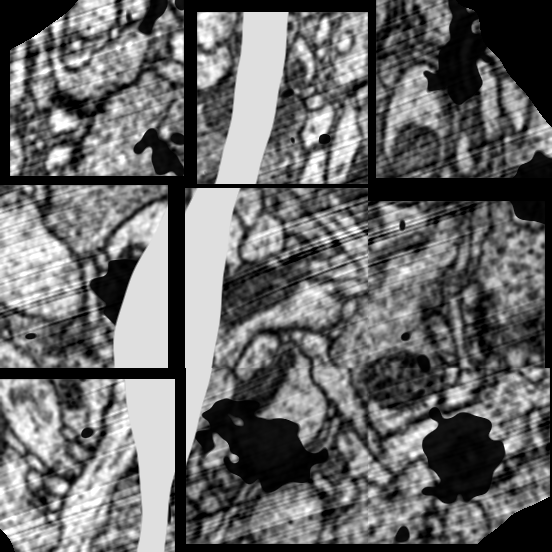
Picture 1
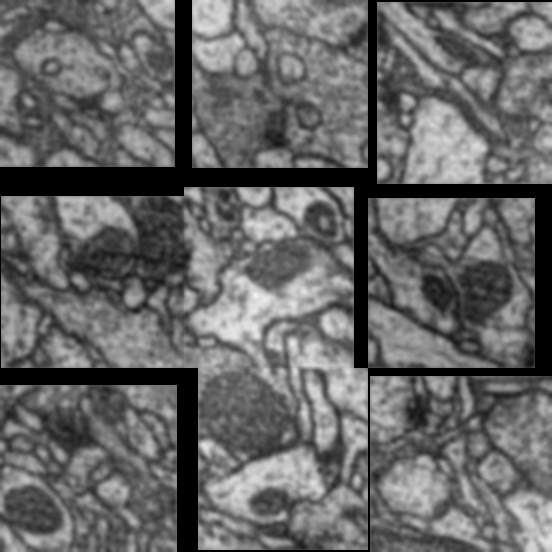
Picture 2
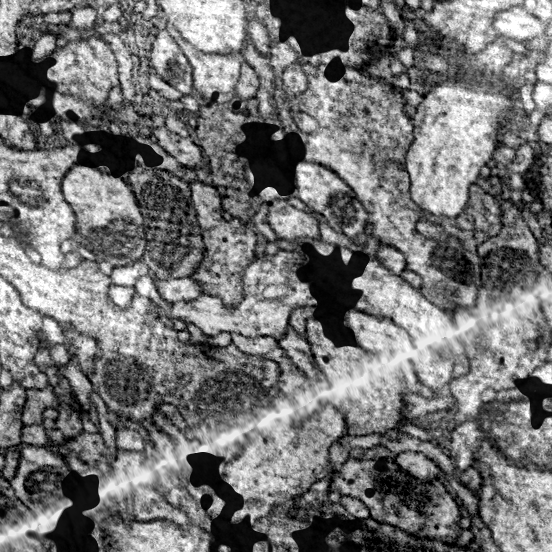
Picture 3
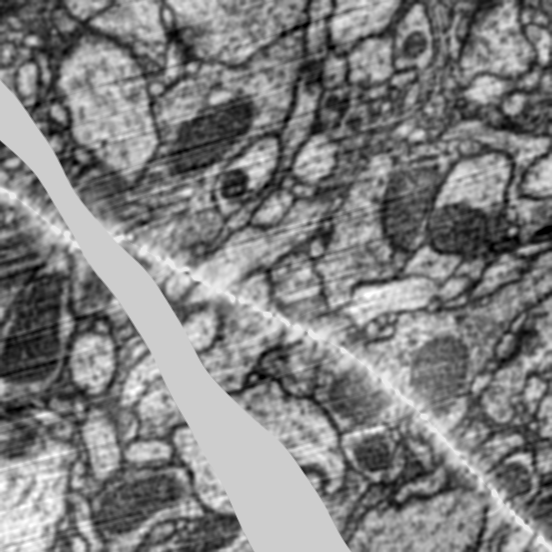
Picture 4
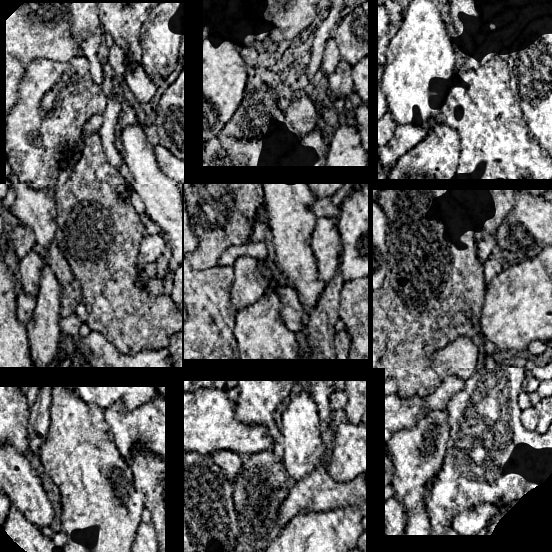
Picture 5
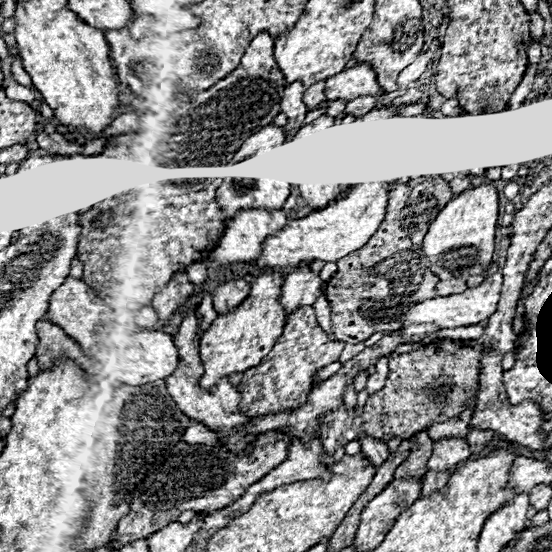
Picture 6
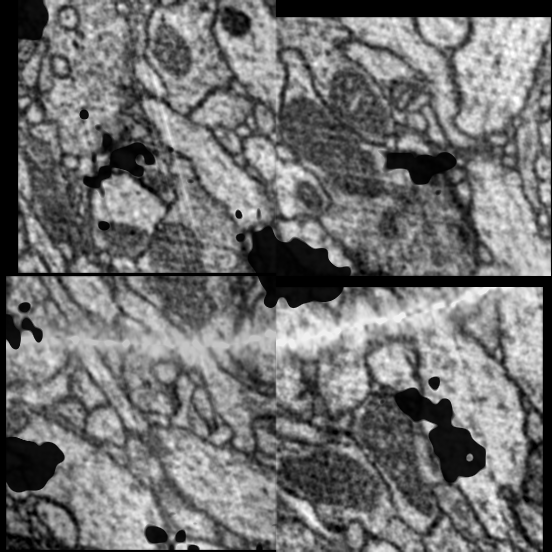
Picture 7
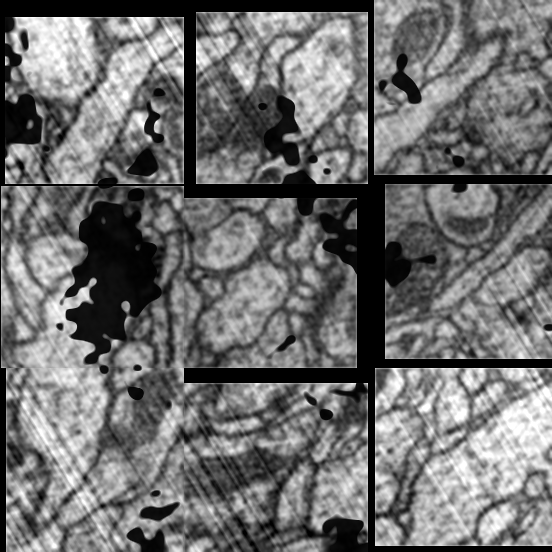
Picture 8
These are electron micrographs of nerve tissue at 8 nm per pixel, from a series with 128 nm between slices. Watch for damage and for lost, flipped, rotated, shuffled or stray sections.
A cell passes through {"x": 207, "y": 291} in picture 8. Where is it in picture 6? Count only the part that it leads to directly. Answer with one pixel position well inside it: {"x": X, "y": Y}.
{"x": 227, "y": 299}

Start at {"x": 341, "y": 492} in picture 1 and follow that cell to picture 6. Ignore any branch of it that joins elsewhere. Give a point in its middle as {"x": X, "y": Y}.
{"x": 166, "y": 548}

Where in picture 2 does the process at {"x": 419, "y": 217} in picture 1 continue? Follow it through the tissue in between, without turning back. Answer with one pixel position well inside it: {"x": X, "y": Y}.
{"x": 133, "y": 296}

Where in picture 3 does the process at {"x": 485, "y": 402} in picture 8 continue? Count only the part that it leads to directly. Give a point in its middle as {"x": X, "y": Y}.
{"x": 88, "y": 447}

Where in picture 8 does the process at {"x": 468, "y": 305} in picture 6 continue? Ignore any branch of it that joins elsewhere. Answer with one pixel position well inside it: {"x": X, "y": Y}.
{"x": 527, "y": 268}

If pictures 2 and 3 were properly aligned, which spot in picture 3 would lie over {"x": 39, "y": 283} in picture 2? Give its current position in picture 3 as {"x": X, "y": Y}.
{"x": 49, "y": 267}

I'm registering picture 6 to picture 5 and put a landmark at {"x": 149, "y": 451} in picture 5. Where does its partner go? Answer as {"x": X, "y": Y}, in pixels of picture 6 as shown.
{"x": 241, "y": 471}

